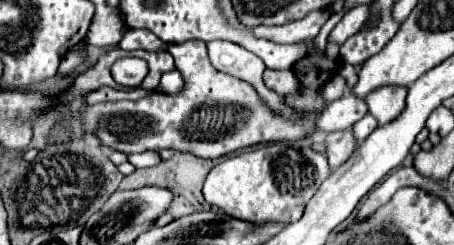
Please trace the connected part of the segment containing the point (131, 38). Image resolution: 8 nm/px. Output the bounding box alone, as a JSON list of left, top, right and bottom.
[121,29,165,51]

